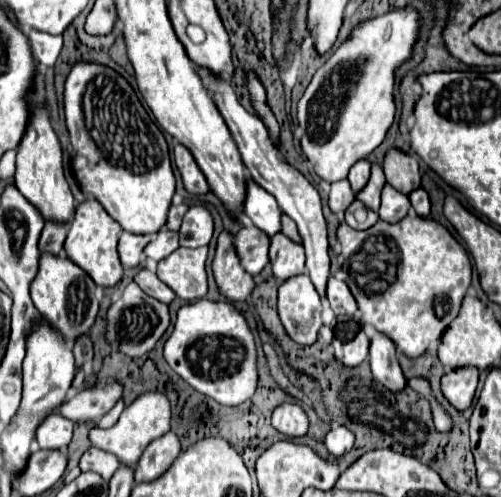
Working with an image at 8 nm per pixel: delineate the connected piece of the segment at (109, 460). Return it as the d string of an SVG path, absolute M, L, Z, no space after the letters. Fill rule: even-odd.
M89 447L89 449L83 453L81 463L79 463L81 471L95 471L95 473L99 473L105 481L109 481L109 479L113 477L113 473L115 473L115 469L117 469L119 465L121 465L121 463L119 463L119 459L117 459L113 453L103 451L103 449L99 449L99 447Z

